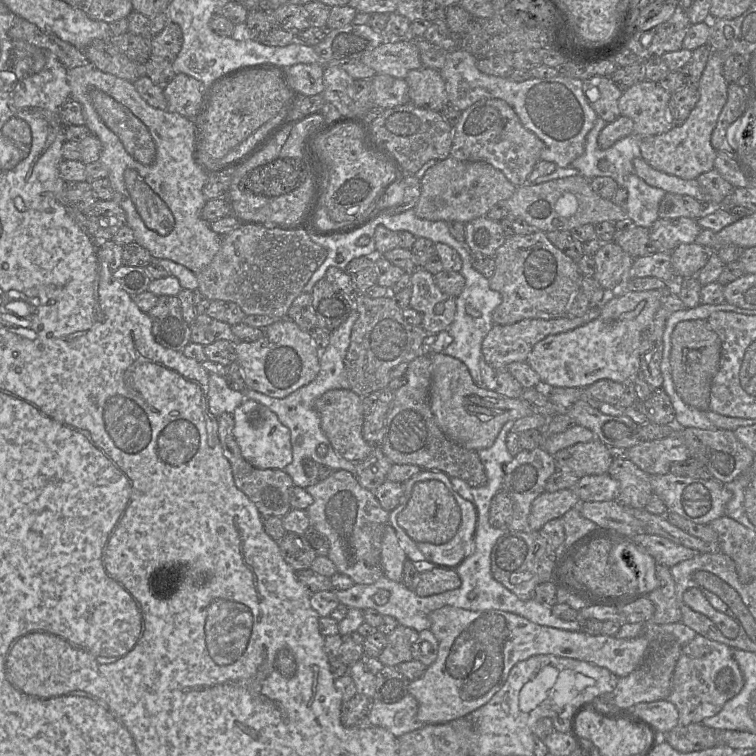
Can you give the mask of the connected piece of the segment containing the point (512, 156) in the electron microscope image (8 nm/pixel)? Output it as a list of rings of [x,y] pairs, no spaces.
[[[497,98],[481,99],[461,112],[458,123],[453,127],[453,142],[450,155],[464,162],[486,162],[500,170],[516,187],[527,183],[527,178],[540,160],[544,143],[526,129],[514,109],[504,100]]]

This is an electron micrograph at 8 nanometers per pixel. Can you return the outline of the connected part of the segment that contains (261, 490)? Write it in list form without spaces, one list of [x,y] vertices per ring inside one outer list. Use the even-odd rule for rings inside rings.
[[[222,414],[217,418],[218,437],[225,458],[232,469],[234,483],[257,507],[262,516],[283,517],[290,510],[290,490],[294,486],[291,477],[281,469],[259,469],[249,464],[242,456],[234,438],[234,419],[232,414]]]

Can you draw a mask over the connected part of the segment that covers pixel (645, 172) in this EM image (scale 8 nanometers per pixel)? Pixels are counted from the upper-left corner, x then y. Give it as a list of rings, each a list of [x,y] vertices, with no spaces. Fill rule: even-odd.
[[[642,157],[632,161],[636,174],[648,185],[669,193],[689,195],[703,203],[709,202],[696,179],[685,180],[678,176],[661,172],[650,166]]]

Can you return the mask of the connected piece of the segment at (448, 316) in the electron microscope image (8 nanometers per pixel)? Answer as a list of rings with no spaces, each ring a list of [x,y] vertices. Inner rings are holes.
[[[424,268],[411,274],[411,288],[410,307],[422,315],[421,326],[429,334],[447,330],[455,318],[456,298],[442,292]]]

